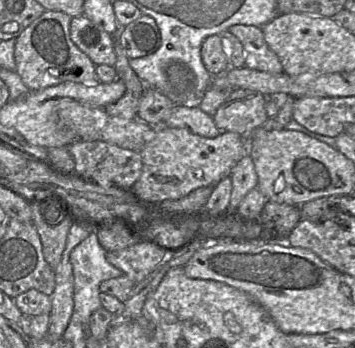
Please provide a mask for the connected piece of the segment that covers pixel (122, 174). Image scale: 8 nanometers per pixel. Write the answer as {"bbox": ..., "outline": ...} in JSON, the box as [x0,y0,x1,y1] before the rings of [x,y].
{"bbox":[67,140,142,189],"outline":[[[81,140],[73,142],[67,149],[75,162],[74,173],[102,186],[131,189],[141,175],[142,156],[139,151],[121,148],[104,141]]]}

